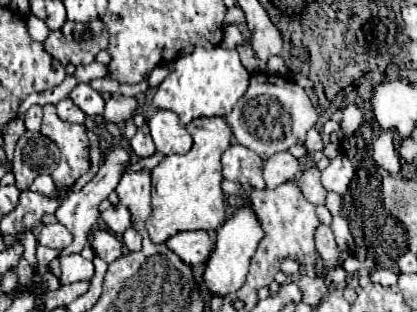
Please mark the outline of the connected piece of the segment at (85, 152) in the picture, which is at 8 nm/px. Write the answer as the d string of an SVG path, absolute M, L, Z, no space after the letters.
M45 105L41 133L56 143L60 150L59 167L51 173L55 187L69 189L91 167L87 129L85 125L61 121L55 107Z

